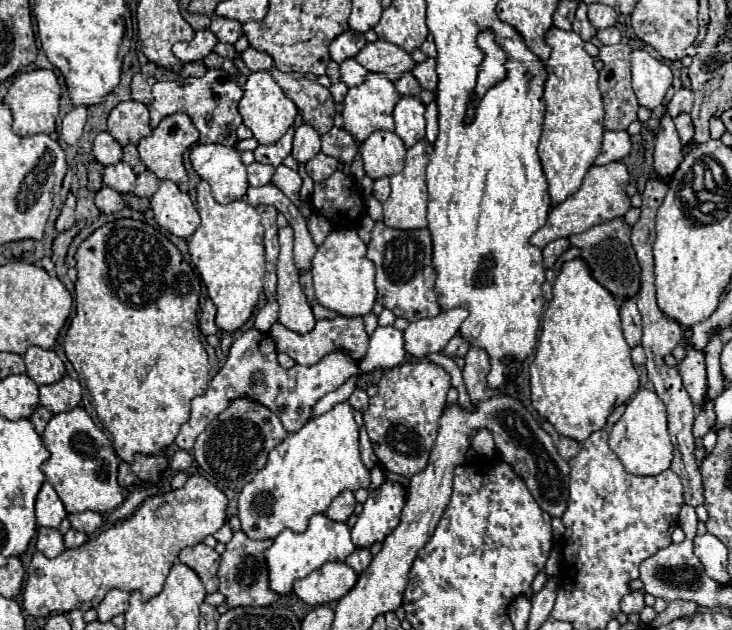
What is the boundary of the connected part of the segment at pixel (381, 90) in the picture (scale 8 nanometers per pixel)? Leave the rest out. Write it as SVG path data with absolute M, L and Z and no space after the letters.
M368 73L366 81L358 87L352 87L344 99L344 129L350 131L360 143L368 139L374 131L394 131L392 111L398 99L400 95L390 79L386 79L382 73Z

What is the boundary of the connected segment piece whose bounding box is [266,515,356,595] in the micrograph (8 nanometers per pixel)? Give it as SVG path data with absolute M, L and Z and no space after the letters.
M312 515L306 533L294 533L286 529L274 539L274 545L266 551L270 587L280 595L290 595L292 583L298 577L310 575L328 561L344 561L354 549L356 547L350 541L350 527L346 523L332 521L326 515Z

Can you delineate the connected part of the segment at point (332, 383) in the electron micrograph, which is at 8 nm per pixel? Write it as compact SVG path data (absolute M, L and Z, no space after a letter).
M254 327L244 331L230 347L224 367L214 375L206 393L192 399L190 419L180 427L176 445L180 449L190 451L194 447L196 437L204 431L204 427L212 419L216 419L232 401L236 401L240 397L252 399L252 401L268 407L282 421L282 425L286 427L288 433L300 431L312 417L312 409L318 399L322 399L330 391L336 391L346 379L360 373L358 363L354 359L348 359L348 355L342 351L326 355L320 363L316 363L312 367L294 365L288 371L280 367L276 355L278 355L276 345L274 345L274 339L270 337L270 333L262 333Z

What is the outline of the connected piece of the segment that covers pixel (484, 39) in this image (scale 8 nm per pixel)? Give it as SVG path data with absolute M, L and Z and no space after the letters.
M484 31L478 37L478 47L484 51L484 61L480 65L480 75L478 75L478 83L476 83L476 99L480 99L494 83L498 83L500 79L504 79L506 75L506 55L504 51L494 43L492 39L492 31Z

